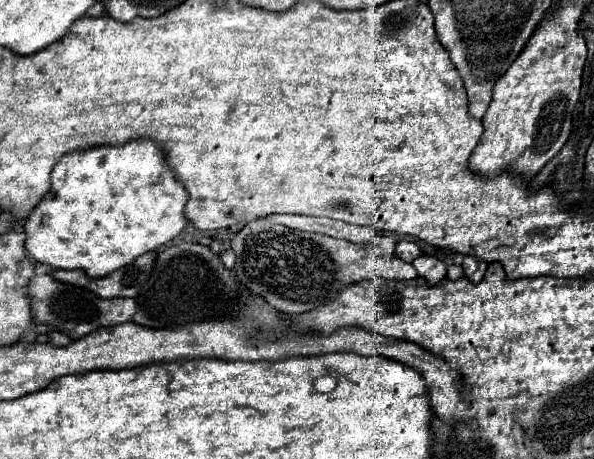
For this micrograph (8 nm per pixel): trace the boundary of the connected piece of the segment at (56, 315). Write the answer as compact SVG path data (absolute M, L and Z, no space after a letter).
M41 273L29 279L27 297L31 301L31 315L35 323L49 325L53 331L59 331L71 339L81 339L105 325L127 323L137 311L135 299L99 299L95 293L69 283L61 283L49 273Z

